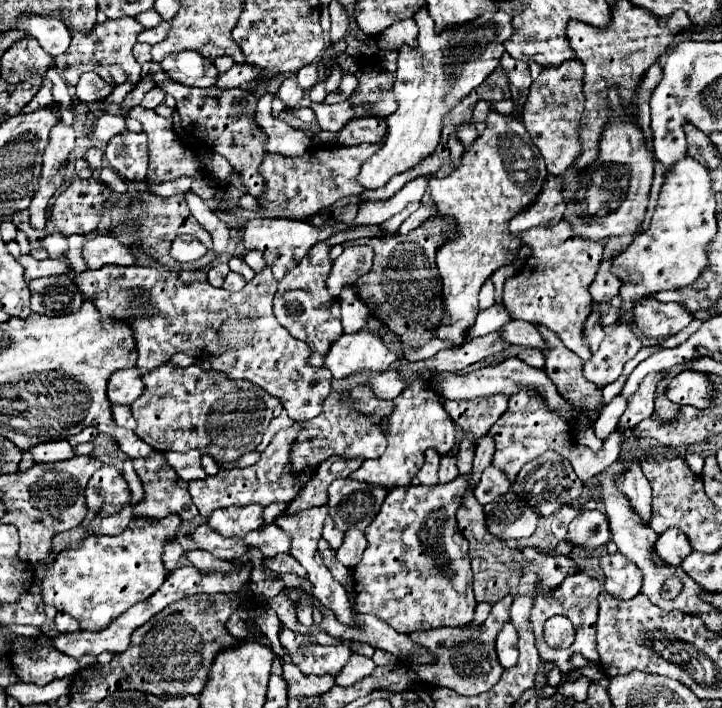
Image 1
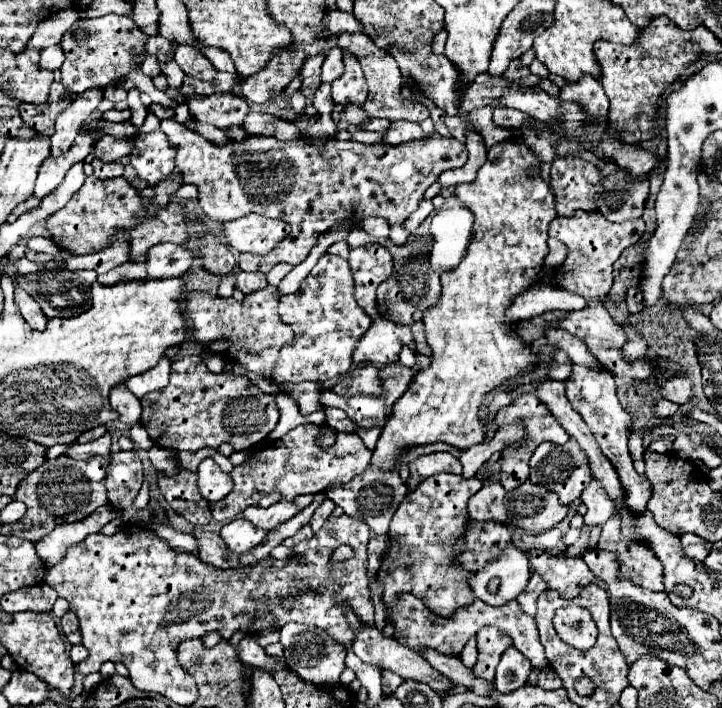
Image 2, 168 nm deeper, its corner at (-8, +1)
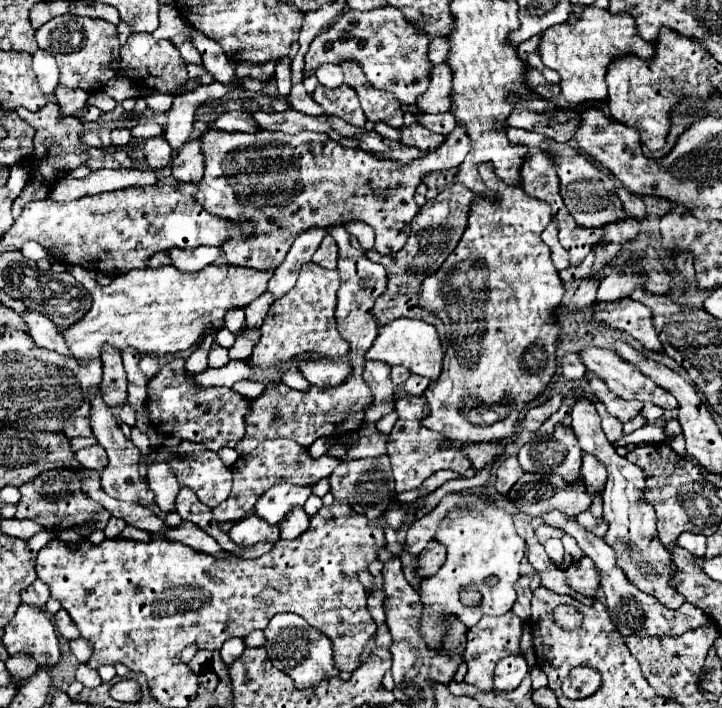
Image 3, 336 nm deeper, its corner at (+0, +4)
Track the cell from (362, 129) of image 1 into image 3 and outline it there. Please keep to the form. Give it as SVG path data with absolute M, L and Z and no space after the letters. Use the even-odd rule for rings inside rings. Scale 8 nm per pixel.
M415 124L415 130L413 130L413 126L401 128L401 140L405 142L405 146L415 146L421 152L433 152L435 148L439 148L445 142L445 138L447 136L425 130L419 124Z

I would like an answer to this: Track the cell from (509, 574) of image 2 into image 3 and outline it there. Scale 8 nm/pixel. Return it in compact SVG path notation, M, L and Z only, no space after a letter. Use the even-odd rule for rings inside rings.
M489 506L483 512L475 510L449 512L441 520L433 540L447 548L447 560L437 574L421 580L419 596L423 604L423 614L419 636L429 650L439 652L449 630L447 616L457 616L467 628L471 628L481 620L481 616L501 616L513 608L515 604L513 582L517 582L519 578L519 562L525 556L525 540L517 534L513 526L513 516L497 506ZM489 576L497 576L499 582L495 586L487 586L485 580ZM463 586L479 588L479 592L483 594L481 606L469 608L461 604L459 590Z

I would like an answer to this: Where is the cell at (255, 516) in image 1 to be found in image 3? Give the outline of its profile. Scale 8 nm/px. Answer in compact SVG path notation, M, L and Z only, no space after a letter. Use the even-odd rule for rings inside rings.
M281 482L269 488L255 506L255 514L261 514L267 522L281 522L285 514L293 506L303 506L305 500L311 496L313 486L295 486L289 482Z

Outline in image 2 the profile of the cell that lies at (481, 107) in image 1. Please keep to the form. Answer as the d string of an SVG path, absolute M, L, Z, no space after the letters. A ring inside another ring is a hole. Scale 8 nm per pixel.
M495 107L493 109L493 123L499 127L507 127L507 129L519 129L525 121L525 115L517 109L509 109L509 107Z

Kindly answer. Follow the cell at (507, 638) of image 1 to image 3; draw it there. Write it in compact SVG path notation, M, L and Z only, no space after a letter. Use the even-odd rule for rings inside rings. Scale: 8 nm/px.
M507 656L497 662L495 668L495 688L497 690L513 690L521 684L527 674L527 662L523 656Z

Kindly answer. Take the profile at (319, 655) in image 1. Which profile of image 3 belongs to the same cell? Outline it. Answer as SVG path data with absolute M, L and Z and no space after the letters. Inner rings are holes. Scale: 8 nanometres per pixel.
M277 614L269 622L269 626L265 628L265 650L273 666L277 666L287 676L291 676L299 690L317 686L327 672L337 674L333 666L333 652L329 638L325 638L319 630L311 628L297 614Z

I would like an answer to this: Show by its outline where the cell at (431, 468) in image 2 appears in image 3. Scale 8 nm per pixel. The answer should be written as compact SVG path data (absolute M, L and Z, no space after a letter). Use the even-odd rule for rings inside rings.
M397 386L395 388L395 412L399 418L397 418L393 432L389 434L387 454L391 458L397 492L405 492L405 490L413 490L413 488L421 486L431 474L435 474L439 470L453 470L453 472L463 474L465 470L471 468L471 460L461 452L463 444L457 444L457 442L445 444L445 442L449 442L449 438L445 438L443 434L437 434L421 424L421 420L425 416L429 416L427 402L425 402L423 394L409 396L403 390L403 386Z

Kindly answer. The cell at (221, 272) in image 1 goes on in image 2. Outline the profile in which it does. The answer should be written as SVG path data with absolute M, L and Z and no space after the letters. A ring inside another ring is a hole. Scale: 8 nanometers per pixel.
M229 273L223 277L219 289L217 289L217 295L219 297L231 297L233 295L233 289L235 289L235 273Z

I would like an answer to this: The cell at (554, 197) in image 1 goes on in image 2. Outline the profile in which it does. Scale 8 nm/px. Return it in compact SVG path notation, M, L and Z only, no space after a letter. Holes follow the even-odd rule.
M555 157L551 165L551 187L555 193L557 215L569 215L577 209L593 211L597 205L597 193L601 193L601 179L603 177L597 171L597 167L581 157L565 157L565 161Z

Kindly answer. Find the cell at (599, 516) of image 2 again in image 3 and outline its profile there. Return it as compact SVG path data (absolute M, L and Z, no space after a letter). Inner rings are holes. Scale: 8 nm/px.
M583 454L581 476L583 476L583 482L585 482L587 490L591 492L591 496L595 496L605 486L607 470L605 470L605 466L597 458L593 458L593 454Z

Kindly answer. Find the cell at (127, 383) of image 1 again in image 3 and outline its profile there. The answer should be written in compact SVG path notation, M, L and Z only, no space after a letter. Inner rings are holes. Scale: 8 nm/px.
M143 356L141 358L141 362L139 362L139 370L147 376L147 378L153 378L155 374L157 374L157 366L159 366L159 362L157 362L157 358L155 356Z

